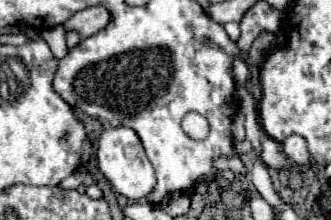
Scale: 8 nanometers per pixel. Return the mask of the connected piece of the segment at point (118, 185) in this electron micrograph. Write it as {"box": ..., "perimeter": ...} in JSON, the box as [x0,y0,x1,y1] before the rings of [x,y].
{"box":[97,128,155,200],"perimeter":[[[107,128],[99,138],[97,148],[97,162],[99,170],[105,174],[105,178],[111,182],[115,192],[125,196],[127,200],[143,200],[151,190],[155,190],[155,170],[141,146],[139,136],[131,128]]]}

